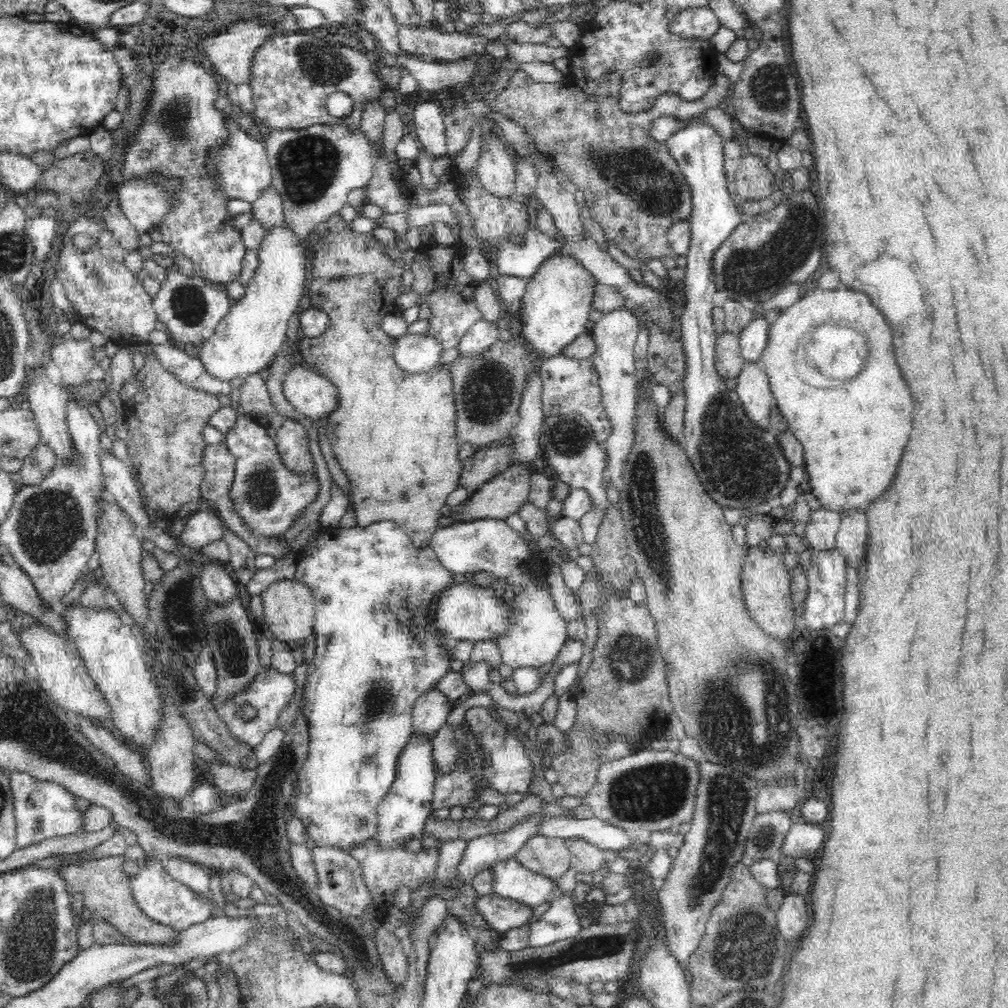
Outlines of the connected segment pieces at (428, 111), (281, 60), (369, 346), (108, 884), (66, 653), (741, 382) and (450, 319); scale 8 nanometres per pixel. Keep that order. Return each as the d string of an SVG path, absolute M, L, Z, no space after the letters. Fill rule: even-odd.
M422 102L414 110L412 133L420 148L435 158L442 157L442 154L446 156L447 137L443 110L434 102Z
M301 30L278 36L276 40L264 44L264 48L260 48L253 63L254 68L249 81L253 91L251 102L255 105L253 116L259 125L268 130L300 130L314 125L342 125L350 133L361 132L363 114L367 111L368 104L378 103L381 106L384 89L388 88L372 53L365 48L356 50L352 46L343 46L326 38L315 38L312 34ZM336 92L346 92L352 97L354 103L352 114L344 118L336 118L328 114L326 100L330 94Z
M340 213L331 216L326 222L324 232L316 235L313 240L314 259L312 262L312 272L310 272L310 280L308 280L308 293L310 304L312 307L323 310L329 316L329 325L324 334L317 337L305 337L302 342L297 343L302 356L304 357L303 365L308 369L316 371L318 374L325 376L332 384L338 387L340 393L340 406L334 414L326 419L325 435L330 442L334 456L345 471L351 485L353 486L351 501L355 505L355 515L358 527L371 526L376 522L384 522L386 520L394 522L400 526L412 543L416 547L428 547L430 537L437 530L437 521L442 516L441 509L446 505L447 497L457 488L460 479L460 470L462 470L462 462L458 459L458 441L455 437L455 398L452 390L452 375L448 364L439 364L436 362L430 370L424 372L408 372L398 366L395 361L395 346L399 338L390 336L384 332L382 328L382 319L387 314L396 310L396 298L404 292L404 270L408 268L402 260L392 260L390 255L386 254L382 248L380 240L376 236L358 232L351 222L346 222ZM403 493L410 495L409 500L402 499Z
M125 855L108 856L101 859L83 861L81 864L60 864L58 868L52 869L58 873L58 877L62 878L62 882L64 882L64 887L66 887L68 894L82 895L84 906L90 910L90 914L95 922L104 921L110 924L116 931L122 933L127 940L137 942L138 944L144 944L144 942L149 942L150 944L152 944L152 942L166 942L166 940L170 940L170 938L176 934L176 931L174 931L172 927L164 926L150 920L150 918L138 908L138 905L136 905L136 901L134 901L134 897L132 896L129 885L129 876L122 869L122 864L124 864L127 859L128 858Z
M28 624L22 626L18 632L20 644L30 656L28 664L36 666L41 687L48 696L70 714L83 714L94 718L101 725L109 720L110 709L102 693L98 691L92 677L88 674L84 661L79 656L75 640L54 634L42 624Z
M744 360L737 376L738 383L733 393L738 394L748 416L762 428L769 428L772 407L768 375L762 360Z
M440 244L424 245L416 251L411 270L415 275L412 290L419 292L421 303L429 303L431 316L429 333L437 336L444 349L457 347L468 326L481 314L472 302L475 279L463 268L463 246L446 247Z

